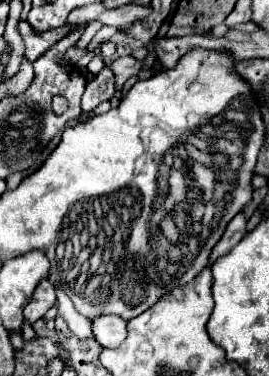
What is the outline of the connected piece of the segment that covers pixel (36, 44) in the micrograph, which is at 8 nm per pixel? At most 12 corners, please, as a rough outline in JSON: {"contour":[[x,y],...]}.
{"contour":[[25,20],[17,24],[25,56],[35,62],[55,42],[79,30],[79,24],[65,24],[47,34],[31,34]]}

